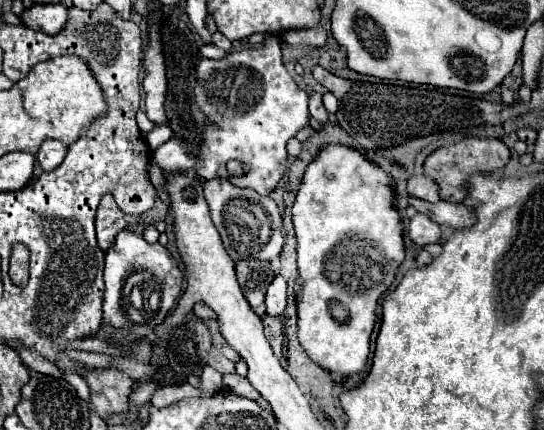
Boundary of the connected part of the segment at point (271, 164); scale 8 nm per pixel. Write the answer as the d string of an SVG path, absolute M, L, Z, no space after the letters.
M272 36L262 48L230 52L222 60L202 58L196 70L194 94L198 96L200 110L214 120L216 128L206 130L200 166L178 136L173 135L152 154L162 172L194 169L202 180L212 180L218 176L220 166L228 164L228 160L238 160L250 168L250 188L258 194L270 194L288 168L286 142L310 124L308 94L298 88L284 68L280 40Z

